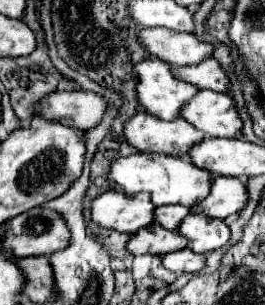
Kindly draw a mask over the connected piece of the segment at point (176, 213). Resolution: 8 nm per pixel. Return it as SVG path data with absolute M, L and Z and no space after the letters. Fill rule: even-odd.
M166 205L166 207L156 207L154 211L154 219L156 223L160 223L164 229L176 231L178 225L182 223L182 219L190 215L190 209L182 207L182 205Z

